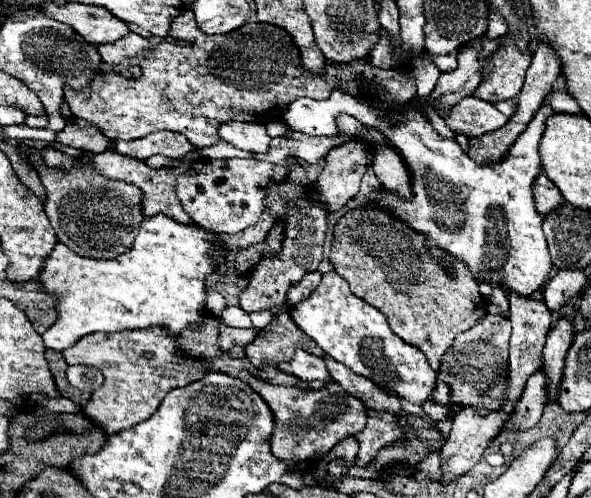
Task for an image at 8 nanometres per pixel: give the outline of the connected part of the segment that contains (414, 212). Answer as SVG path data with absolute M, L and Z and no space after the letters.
M357 76L357 82L359 82L361 90L365 90L365 94L351 94L343 88L333 88L333 94L321 102L307 97L299 97L287 106L282 119L293 132L311 136L337 134L336 117L341 114L349 114L349 116L357 118L359 122L363 122L365 126L377 128L391 142L391 146L401 154L401 158L407 160L407 166L411 166L413 198L409 198L409 202L405 202L405 198L395 198L395 194L389 194L387 190L381 188L379 192L367 194L369 202L375 204L377 208L387 210L389 214L397 216L411 230L427 236L427 240L425 240L427 250L431 250L431 248L443 250L445 256L439 258L439 264L445 268L445 272L449 276L455 276L453 264L463 262L471 270L471 274L477 282L487 282L491 286L499 284L493 288L489 304L493 304L501 310L507 310L509 308L507 292L531 296L535 290L539 290L549 278L551 256L549 256L547 242L545 242L545 236L541 230L543 216L535 210L531 188L533 188L533 180L541 172L539 140L545 130L545 120L549 116L553 116L551 106L543 104L537 110L537 114L531 120L531 124L527 126L527 130L513 142L513 146L507 150L507 154L497 164L477 164L467 156L467 152L457 144L457 140L449 140L449 138L443 138L441 134L437 134L437 130L431 126L429 118L423 114L423 110L417 106L417 102L383 104L383 102L377 102L377 98L373 98L373 94L369 94L369 90L373 90L373 82L365 82L361 76Z

